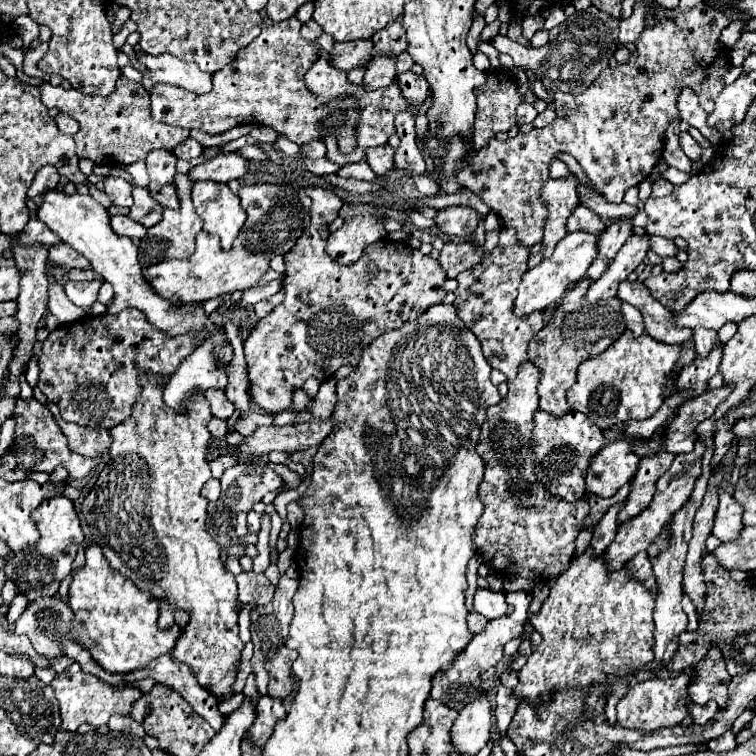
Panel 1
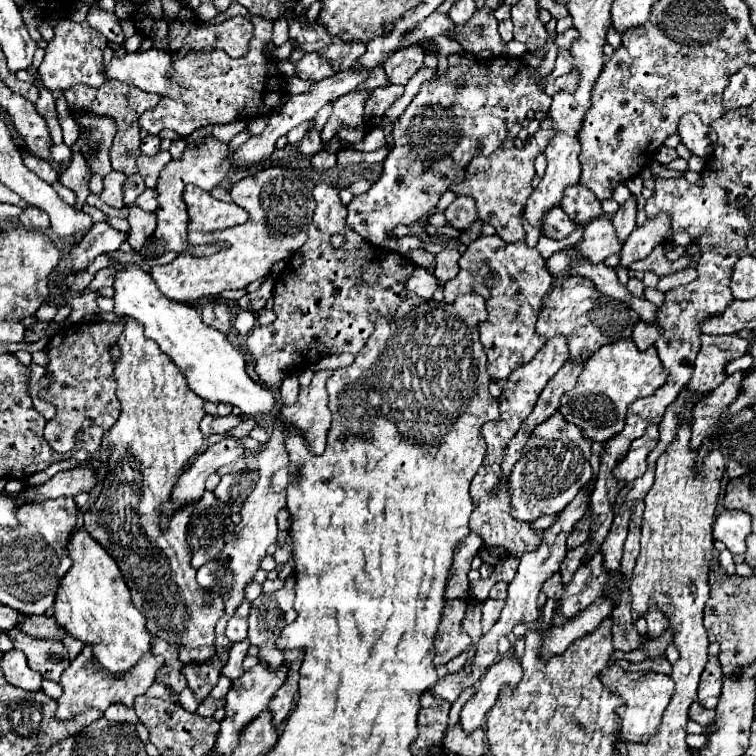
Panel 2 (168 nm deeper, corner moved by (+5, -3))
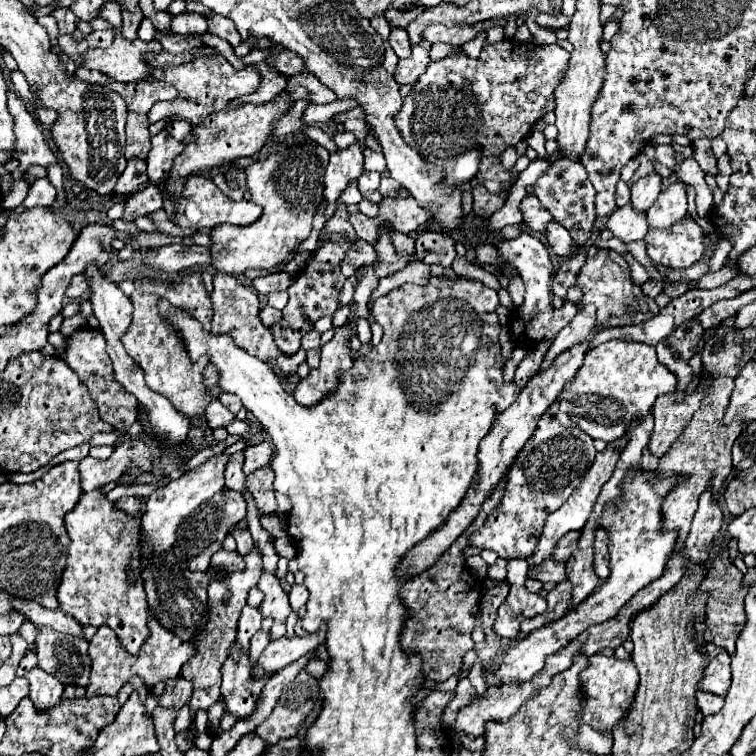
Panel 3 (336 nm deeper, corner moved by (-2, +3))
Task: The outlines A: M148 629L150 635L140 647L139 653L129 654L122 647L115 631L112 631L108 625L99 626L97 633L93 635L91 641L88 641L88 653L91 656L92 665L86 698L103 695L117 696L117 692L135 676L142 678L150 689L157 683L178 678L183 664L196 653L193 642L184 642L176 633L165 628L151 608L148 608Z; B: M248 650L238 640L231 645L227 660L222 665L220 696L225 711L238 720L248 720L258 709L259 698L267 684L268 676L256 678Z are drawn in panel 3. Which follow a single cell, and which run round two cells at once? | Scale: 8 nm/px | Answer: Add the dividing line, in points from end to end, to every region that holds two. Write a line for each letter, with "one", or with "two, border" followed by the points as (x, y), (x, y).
A: one
B: one

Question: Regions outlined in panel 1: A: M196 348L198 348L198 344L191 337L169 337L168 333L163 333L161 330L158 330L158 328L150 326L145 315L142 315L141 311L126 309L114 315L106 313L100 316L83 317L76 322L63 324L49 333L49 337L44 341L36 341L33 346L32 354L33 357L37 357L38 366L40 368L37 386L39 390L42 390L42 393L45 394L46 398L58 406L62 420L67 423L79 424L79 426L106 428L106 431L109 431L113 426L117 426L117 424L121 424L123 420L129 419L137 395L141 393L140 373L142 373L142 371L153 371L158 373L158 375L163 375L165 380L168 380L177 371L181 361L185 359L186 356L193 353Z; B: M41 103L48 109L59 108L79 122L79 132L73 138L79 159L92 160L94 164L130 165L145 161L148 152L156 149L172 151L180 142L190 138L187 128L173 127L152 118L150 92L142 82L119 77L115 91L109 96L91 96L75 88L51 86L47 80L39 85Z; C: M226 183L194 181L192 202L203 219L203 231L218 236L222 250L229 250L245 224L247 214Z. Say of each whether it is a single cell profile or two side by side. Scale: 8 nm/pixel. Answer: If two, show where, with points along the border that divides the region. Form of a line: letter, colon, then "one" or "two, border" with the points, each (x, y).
A: one
B: one
C: one

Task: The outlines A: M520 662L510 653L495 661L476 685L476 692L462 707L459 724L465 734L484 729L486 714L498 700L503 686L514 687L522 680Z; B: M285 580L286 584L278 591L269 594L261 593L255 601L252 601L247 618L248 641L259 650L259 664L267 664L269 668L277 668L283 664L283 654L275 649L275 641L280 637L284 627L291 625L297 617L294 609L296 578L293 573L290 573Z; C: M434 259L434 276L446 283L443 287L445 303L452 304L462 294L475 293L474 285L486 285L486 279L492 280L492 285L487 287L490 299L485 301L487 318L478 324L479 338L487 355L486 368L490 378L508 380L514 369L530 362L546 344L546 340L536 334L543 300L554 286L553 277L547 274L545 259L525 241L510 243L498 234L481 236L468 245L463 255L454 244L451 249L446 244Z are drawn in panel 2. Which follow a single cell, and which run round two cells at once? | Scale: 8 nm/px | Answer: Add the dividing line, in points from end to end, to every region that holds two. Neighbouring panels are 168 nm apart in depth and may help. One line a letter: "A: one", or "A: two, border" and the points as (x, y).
A: one
B: one
C: two, border (461, 255), (458, 259), (458, 272), (445, 282)

